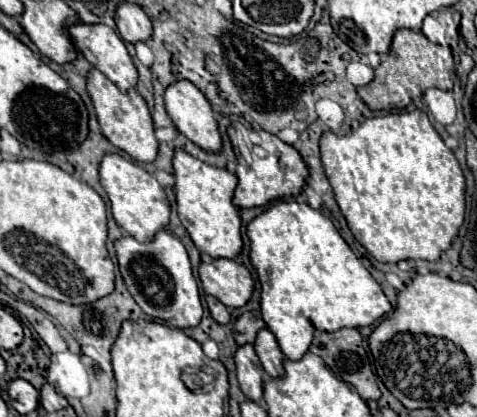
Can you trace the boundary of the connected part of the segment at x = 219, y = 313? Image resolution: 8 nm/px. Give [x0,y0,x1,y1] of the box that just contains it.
[205,296,229,324]

